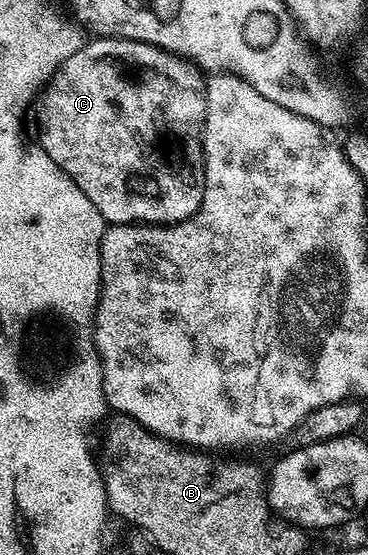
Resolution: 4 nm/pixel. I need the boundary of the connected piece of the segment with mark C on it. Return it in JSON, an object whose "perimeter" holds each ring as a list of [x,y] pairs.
{"perimeter":[[[94,38],[91,44],[90,41],[83,43],[82,48],[76,50],[76,54],[72,54],[72,58],[68,58],[58,67],[54,77],[51,78],[41,95],[37,97],[37,143],[42,145],[42,149],[46,151],[48,158],[52,158],[52,162],[56,162],[56,166],[60,166],[64,170],[64,174],[68,174],[68,178],[72,178],[72,182],[76,182],[76,186],[80,186],[80,190],[84,190],[84,198],[88,198],[88,202],[92,202],[92,206],[96,206],[96,210],[100,210],[102,219],[106,221],[107,225],[178,224],[181,220],[186,220],[189,216],[195,216],[198,213],[198,208],[202,204],[202,181],[198,178],[195,178],[195,180],[173,180],[170,177],[169,166],[164,161],[158,160],[158,151],[169,140],[179,140],[186,147],[187,166],[198,169],[203,167],[204,161],[200,137],[202,135],[202,123],[206,121],[206,81],[207,77],[197,63],[184,55],[178,55],[168,49],[157,48],[148,42],[120,40],[117,38]]]}

